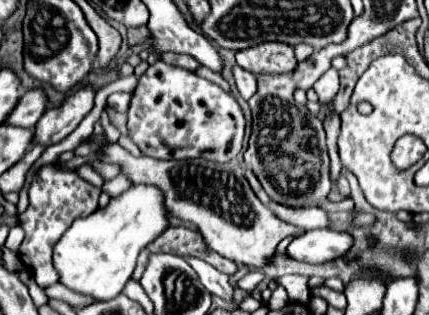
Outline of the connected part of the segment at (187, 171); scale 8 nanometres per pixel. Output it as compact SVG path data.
M105 140L95 154L99 154L99 160L105 164L120 165L121 173L131 180L131 186L147 184L161 188L169 216L193 222L211 250L237 264L263 266L285 236L299 236L305 232L303 228L281 222L265 204L259 202L237 162L217 164L205 158L195 158L189 160L187 166L187 160L155 160L149 156L137 158L118 142L111 143L109 140Z

